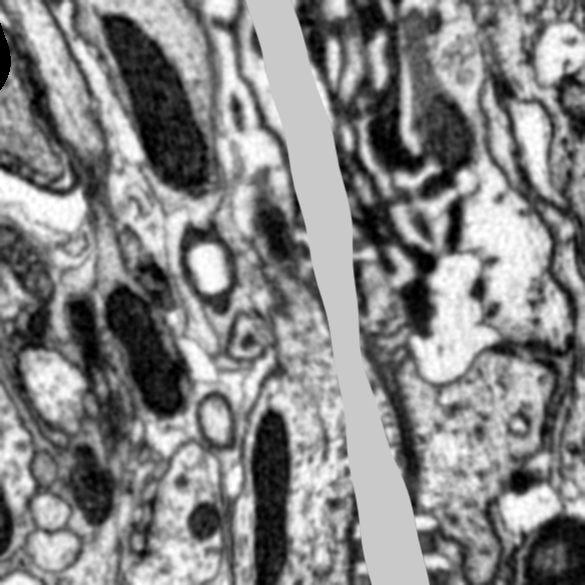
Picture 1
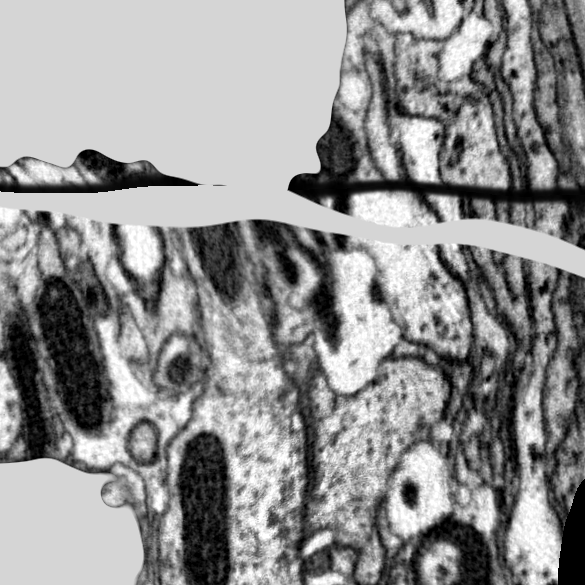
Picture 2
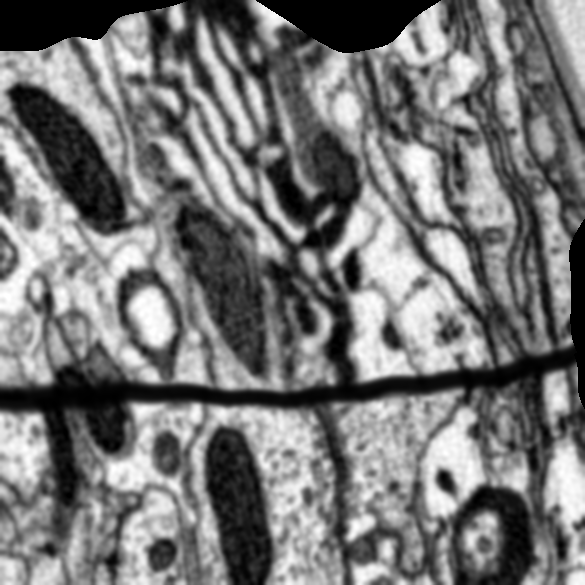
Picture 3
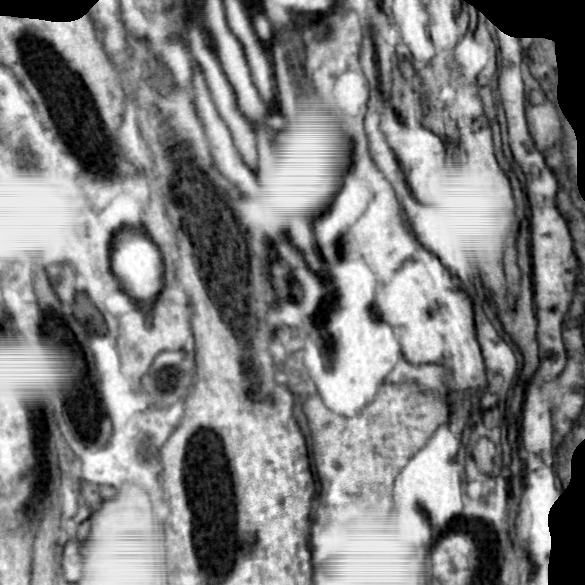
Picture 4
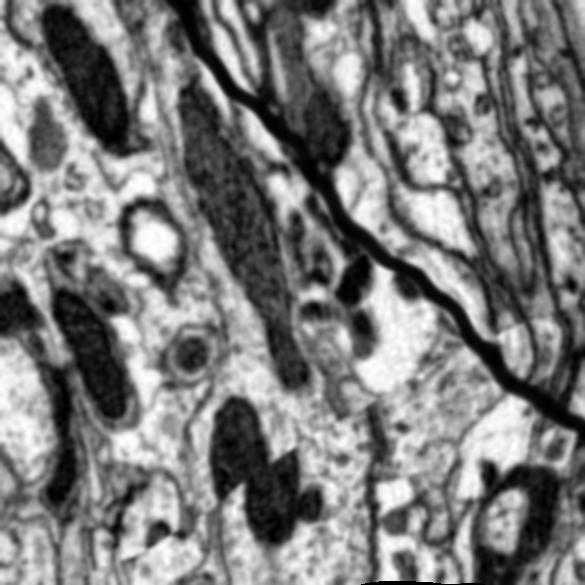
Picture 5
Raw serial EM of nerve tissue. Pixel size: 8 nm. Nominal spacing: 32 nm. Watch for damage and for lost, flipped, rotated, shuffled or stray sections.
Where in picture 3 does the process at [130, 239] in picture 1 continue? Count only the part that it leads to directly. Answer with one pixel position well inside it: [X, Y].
[76, 330]

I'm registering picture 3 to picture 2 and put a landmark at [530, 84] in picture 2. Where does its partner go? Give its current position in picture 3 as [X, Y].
[522, 126]

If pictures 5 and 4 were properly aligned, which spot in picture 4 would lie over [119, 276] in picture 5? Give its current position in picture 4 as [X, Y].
[103, 299]

